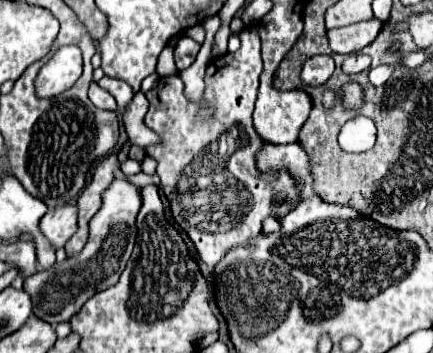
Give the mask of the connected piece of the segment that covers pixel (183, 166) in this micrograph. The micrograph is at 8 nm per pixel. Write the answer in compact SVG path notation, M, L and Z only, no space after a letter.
M247 26L239 34L241 48L235 54L225 54L221 58L213 58L207 66L205 74L205 96L203 104L213 104L217 108L217 114L211 122L201 124L197 122L197 102L187 100L183 92L183 82L179 76L167 76L161 78L159 84L147 92L149 100L149 112L145 116L145 124L155 130L161 136L161 144L149 146L147 154L157 160L157 174L161 178L161 186L165 196L171 202L171 212L175 222L187 232L187 236L193 240L199 258L213 268L233 246L245 246L249 240L261 234L263 220L267 216L281 220L287 212L291 212L299 202L299 190L297 182L291 174L285 170L277 172L261 172L257 166L257 156L263 150L263 138L253 128L253 104L257 98L259 88L259 76L261 76L261 38L257 32L257 26Z

